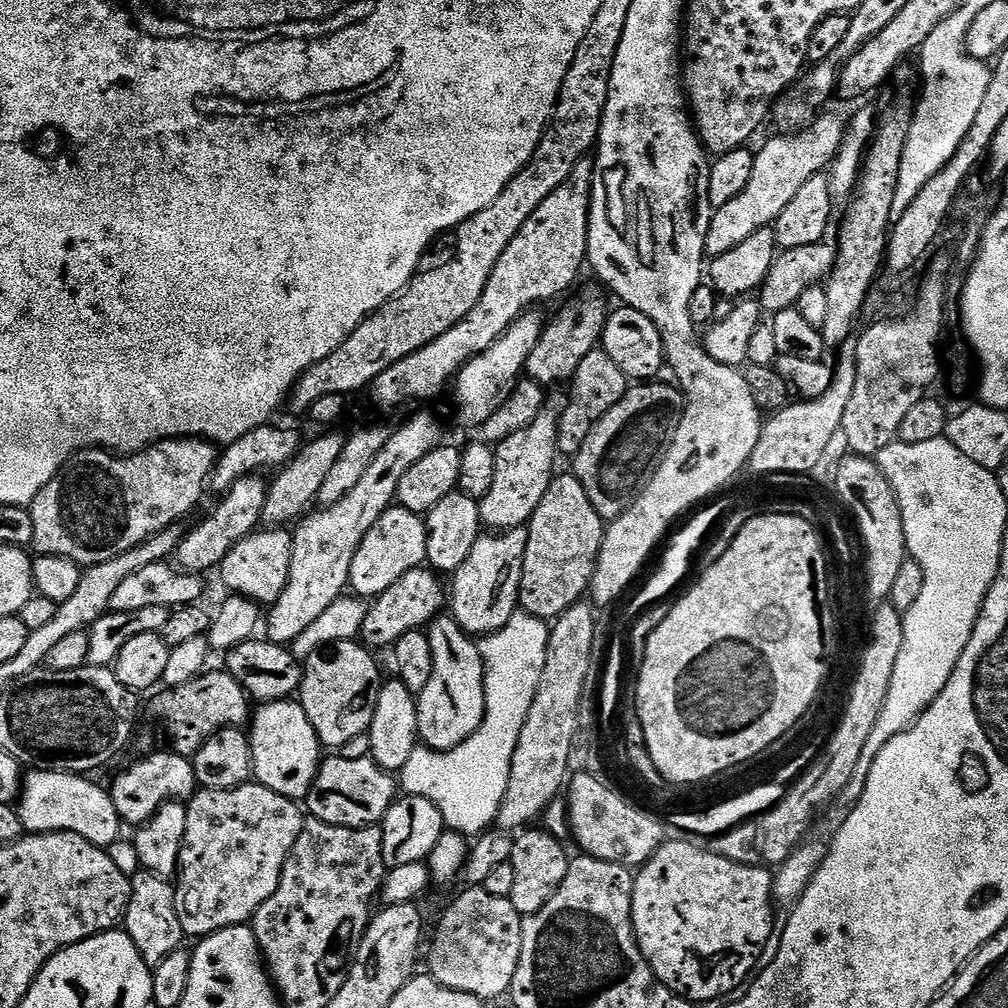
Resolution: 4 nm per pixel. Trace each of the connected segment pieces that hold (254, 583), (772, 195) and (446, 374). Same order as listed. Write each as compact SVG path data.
M268 526L263 530L252 531L229 550L218 565L218 573L229 593L256 601L260 606L270 606L282 590L286 590L286 582L290 578L292 532L280 526Z
M821 115L809 127L793 131L791 134L780 134L768 140L755 153L754 174L750 174L750 182L746 190L738 194L726 206L715 209L712 213L710 230L706 234L705 253L709 257L721 256L734 246L742 246L750 234L763 228L772 228L778 214L786 210L786 205L798 194L798 189L810 178L821 175L831 165L838 154L840 143L846 135L846 124L836 116Z
M585 158L574 166L570 178L526 222L522 225L522 230L514 234L514 242L502 250L502 258L498 258L498 266L494 266L494 274L490 274L490 282L486 282L486 290L482 290L482 298L478 298L478 306L462 318L442 338L422 346L414 354L402 358L402 362L394 362L390 370L383 376L378 377L370 385L372 400L380 408L400 408L407 400L432 400L444 387L451 385L456 377L460 375L461 368L472 361L472 357L482 354L503 332L514 323L524 312L535 309L537 306L544 306L547 300L552 300L555 296L560 296L576 279L580 276L580 271L586 268L588 259L588 227L590 226L590 202L592 201L592 165L591 159Z

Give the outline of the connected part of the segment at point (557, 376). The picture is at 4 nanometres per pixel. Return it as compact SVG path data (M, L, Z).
M599 287L596 288L574 297L553 320L551 317L545 323L542 338L538 338L538 346L530 350L526 369L527 379L545 386L567 385L576 376L578 366L582 366L586 354L590 354L590 350L601 347L610 305L608 305L609 297Z

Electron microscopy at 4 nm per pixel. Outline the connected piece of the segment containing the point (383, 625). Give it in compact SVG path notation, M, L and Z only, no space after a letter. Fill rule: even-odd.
M421 566L402 574L402 578L394 582L394 586L380 593L367 605L359 639L369 649L377 650L376 648L384 647L387 649L396 644L398 638L402 638L402 634L415 632L431 625L446 608L446 584L439 579L443 580L428 566Z

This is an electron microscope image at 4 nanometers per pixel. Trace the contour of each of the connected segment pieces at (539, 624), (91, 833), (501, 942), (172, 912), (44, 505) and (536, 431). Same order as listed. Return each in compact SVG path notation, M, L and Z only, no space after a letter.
M518 610L510 618L510 622L506 622L506 626L502 626L497 632L489 632L487 636L483 637L478 644L480 656L484 659L484 721L482 726L478 726L478 730L470 738L466 738L466 742L462 742L458 747L452 748L448 752L436 752L433 748L417 746L414 754L410 754L406 766L402 766L402 770L398 773L398 784L402 789L403 795L421 796L430 802L434 802L434 806L438 806L438 810L442 814L445 825L451 831L458 832L465 838L479 837L481 834L489 831L496 823L496 815L502 806L502 798L506 798L506 786L510 782L510 766L514 758L514 750L518 746L518 738L522 734L522 726L526 726L526 714L530 714L530 706L534 706L534 694L538 690L538 682L542 678L542 666L546 666L549 631L549 621L539 620L538 617L532 616L528 612Z
M32 770L23 777L18 797L18 811L25 833L69 832L86 838L99 848L108 849L121 839L122 821L114 810L112 793L107 787L95 784L92 778L75 772Z
M468 886L460 896L440 916L436 933L431 933L432 949L427 949L427 975L433 976L439 984L450 990L462 990L462 994L474 994L479 1000L491 1002L511 989L514 974L518 970L518 958L522 954L522 918L514 910L511 899L506 896L490 894L482 886Z
M143 870L131 877L132 893L128 909L122 921L123 931L138 946L138 954L149 966L162 962L172 952L185 943L186 937L182 930L182 922L178 922L178 910L176 909L176 889L163 876L156 876L153 872Z
M181 438L178 440L160 440L157 444L151 444L149 448L144 448L141 452L131 454L113 454L107 450L98 448L85 448L76 453L66 461L58 470L58 474L41 490L30 505L30 511L34 518L34 538L31 542L33 549L41 556L61 556L73 560L81 566L97 564L98 562L110 562L110 558L118 558L118 554L126 554L134 546L138 546L143 540L148 540L154 534L166 530L172 525L179 525L183 516L188 516L196 508L196 503L204 496L204 488L209 487L212 471L216 469L218 459L218 448L215 443L203 438Z
M541 410L528 426L518 430L518 434L510 434L510 438L495 445L494 486L490 486L488 493L478 501L480 522L485 529L523 528L531 520L534 510L538 510L538 502L542 502L542 494L546 494L557 471L557 423L555 411Z

